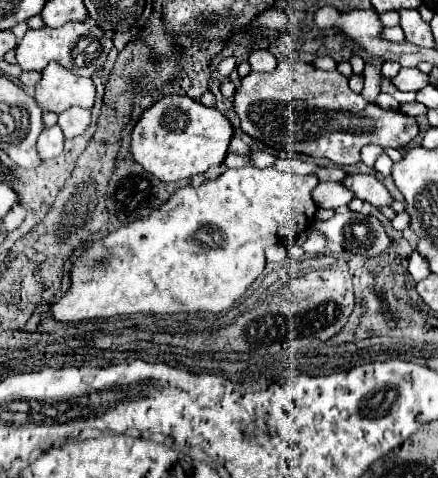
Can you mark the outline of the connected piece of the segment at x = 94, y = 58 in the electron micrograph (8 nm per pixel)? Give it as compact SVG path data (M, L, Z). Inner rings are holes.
M89 19L85 23L65 23L57 29L29 29L21 45L17 45L17 63L23 71L43 71L49 61L59 61L59 65L71 69L75 75L91 77L97 69L101 69L111 49L113 41L103 33L103 29L99 29L95 21Z

